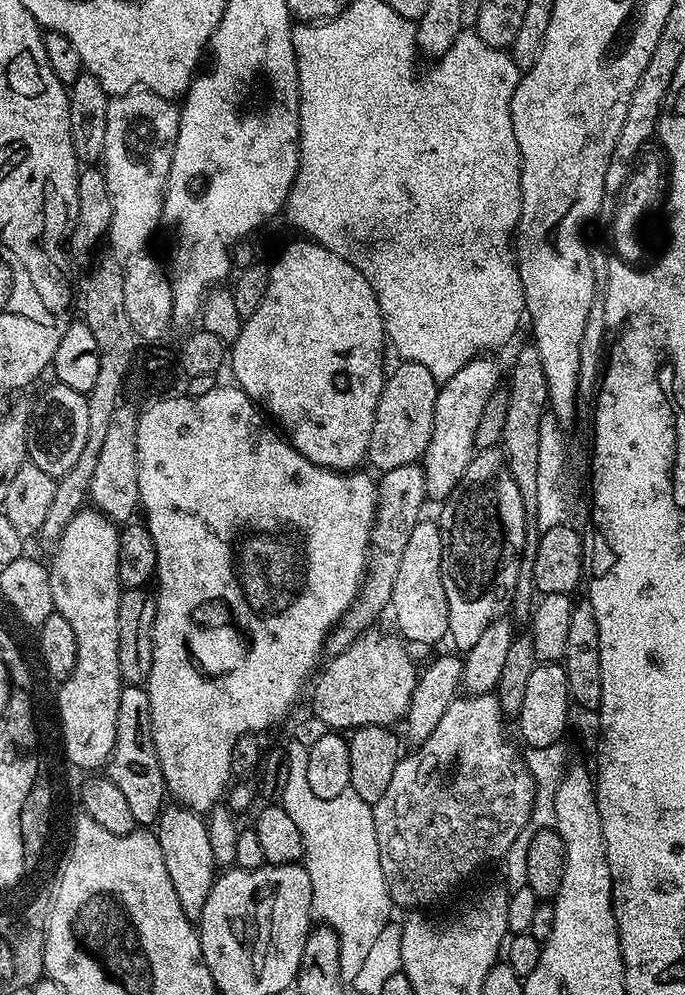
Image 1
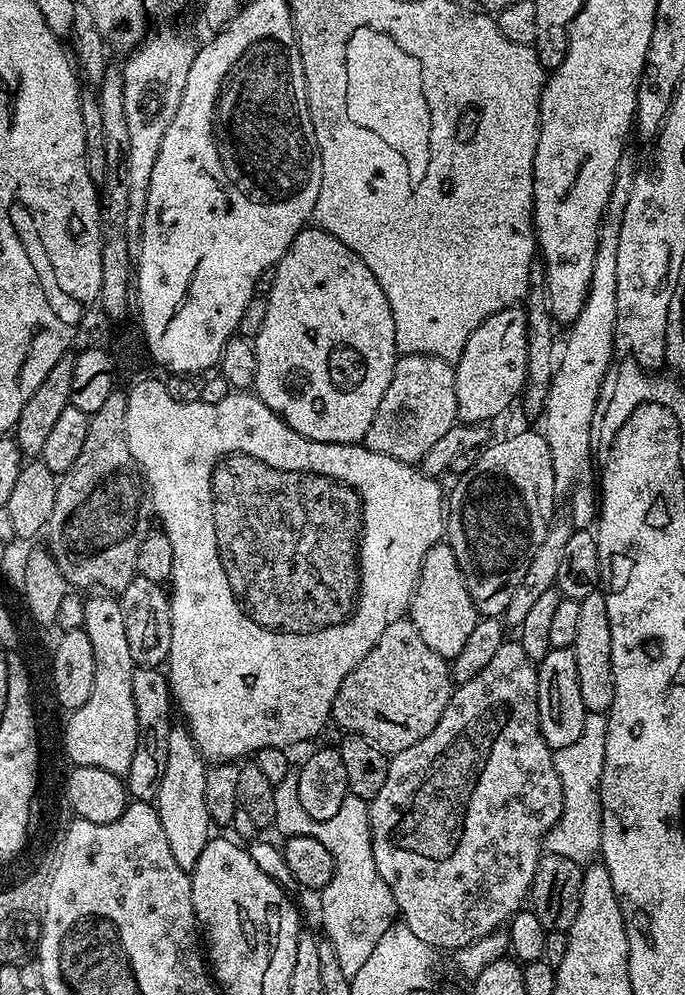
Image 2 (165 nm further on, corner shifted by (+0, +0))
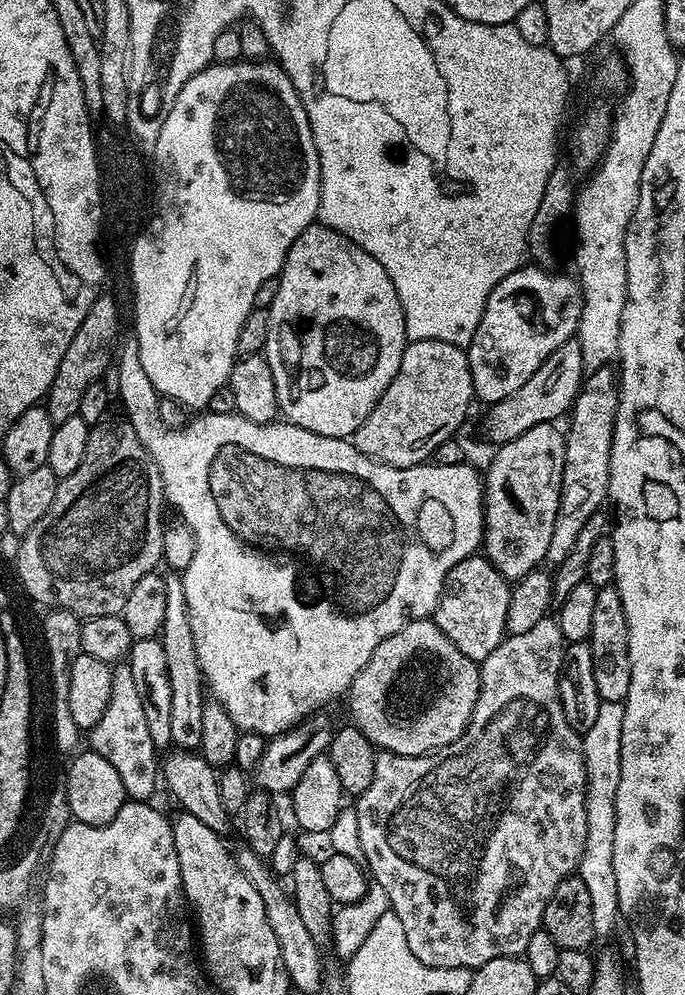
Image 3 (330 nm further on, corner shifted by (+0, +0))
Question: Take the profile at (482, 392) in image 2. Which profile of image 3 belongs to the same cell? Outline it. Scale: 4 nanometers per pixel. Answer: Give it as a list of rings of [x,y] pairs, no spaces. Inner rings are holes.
[[[525,266],[514,270],[514,274],[506,274],[506,278],[494,286],[486,302],[482,322],[478,322],[478,330],[474,330],[474,338],[466,349],[476,391],[475,399],[479,403],[481,400],[484,406],[491,406],[502,402],[502,398],[510,398],[510,394],[519,390],[529,380],[530,374],[534,374],[534,370],[538,370],[538,366],[542,366],[542,362],[550,358],[558,346],[562,346],[562,342],[575,337],[576,327],[582,318],[584,292],[575,275],[563,276],[562,273],[539,266]]]

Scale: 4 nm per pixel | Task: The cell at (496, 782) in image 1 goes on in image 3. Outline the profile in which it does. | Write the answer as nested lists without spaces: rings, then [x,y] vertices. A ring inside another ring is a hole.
[[[552,618],[538,622],[530,630],[526,630],[526,634],[505,635],[503,642],[491,652],[490,658],[479,661],[478,702],[464,733],[453,744],[448,745],[448,760],[443,760],[443,755],[440,754],[403,756],[383,750],[377,751],[374,782],[370,782],[369,788],[361,796],[355,797],[358,838],[362,838],[364,851],[363,863],[374,883],[386,890],[389,909],[398,914],[398,922],[402,922],[402,930],[406,930],[406,943],[409,944],[414,958],[418,958],[418,962],[426,962],[426,966],[475,970],[490,962],[490,958],[523,957],[526,946],[530,946],[530,938],[534,938],[534,934],[541,931],[546,914],[546,902],[554,898],[554,890],[558,890],[560,883],[577,871],[578,861],[584,855],[588,789],[584,742],[581,733],[576,732],[574,726],[570,726],[570,722],[566,722],[566,714],[562,714],[562,702],[558,694],[565,647],[566,641],[562,630]]]

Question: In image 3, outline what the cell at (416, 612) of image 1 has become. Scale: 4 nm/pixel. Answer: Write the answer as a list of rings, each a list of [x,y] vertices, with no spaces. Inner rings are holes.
[[[483,554],[468,556],[450,570],[444,583],[434,619],[438,630],[477,662],[490,658],[491,652],[503,642],[506,635],[506,614],[510,610],[512,589],[510,582]]]

